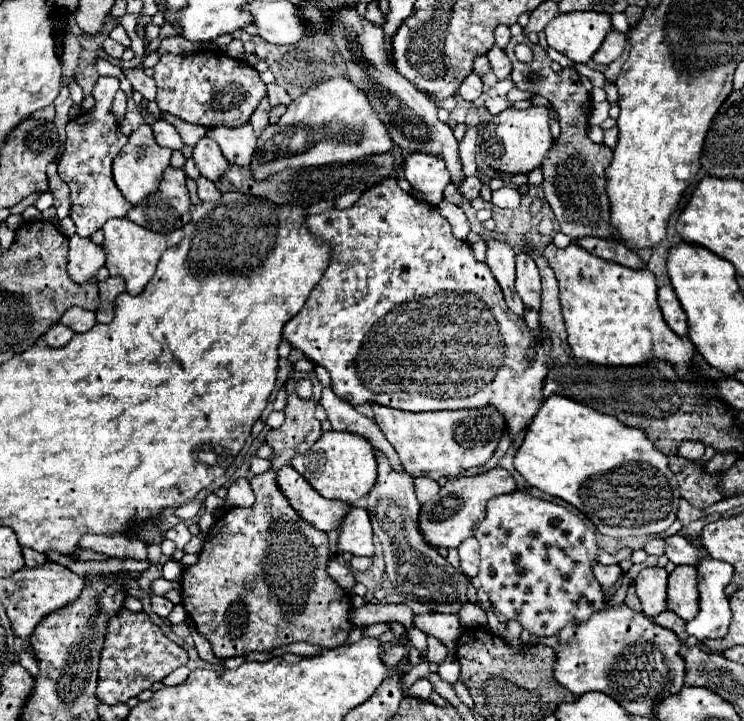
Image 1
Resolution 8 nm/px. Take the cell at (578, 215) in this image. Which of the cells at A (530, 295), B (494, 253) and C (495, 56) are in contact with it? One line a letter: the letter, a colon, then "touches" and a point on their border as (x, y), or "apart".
A: apart
B: apart
C: touches (510, 61)

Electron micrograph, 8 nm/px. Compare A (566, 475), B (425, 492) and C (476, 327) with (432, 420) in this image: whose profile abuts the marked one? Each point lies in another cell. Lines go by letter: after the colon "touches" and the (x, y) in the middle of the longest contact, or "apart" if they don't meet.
A: apart
B: touches (426, 475)
C: touches (445, 409)

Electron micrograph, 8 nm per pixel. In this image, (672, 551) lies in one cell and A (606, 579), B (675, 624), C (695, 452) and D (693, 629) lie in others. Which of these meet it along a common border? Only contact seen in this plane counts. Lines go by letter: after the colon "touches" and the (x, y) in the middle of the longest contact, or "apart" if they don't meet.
A: apart
B: apart
C: apart
D: touches (700, 559)

